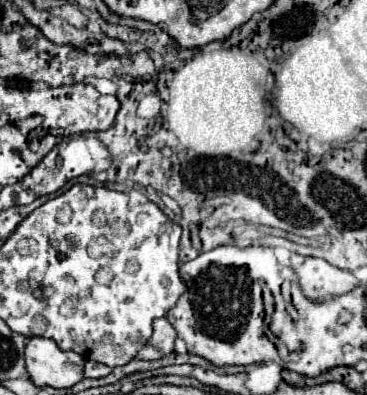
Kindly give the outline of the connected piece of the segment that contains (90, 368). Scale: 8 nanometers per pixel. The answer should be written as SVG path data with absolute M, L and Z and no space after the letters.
M91 360L85 364L85 376L87 376L87 378L103 378L103 376L107 376L107 374L111 374L111 368L105 366L105 364L91 362Z

